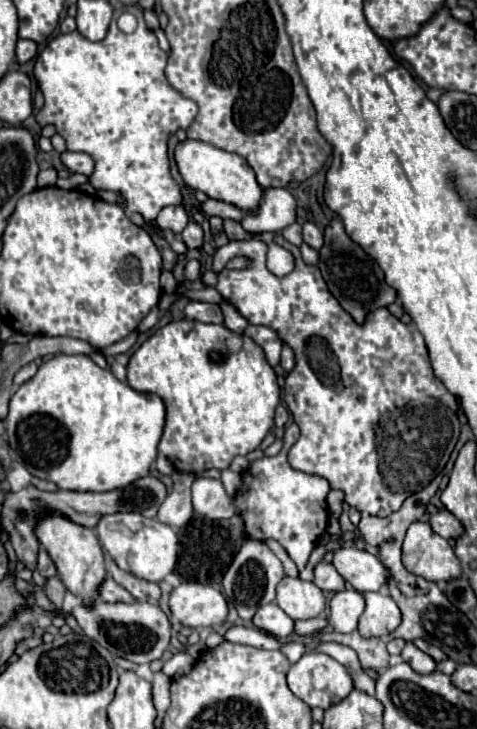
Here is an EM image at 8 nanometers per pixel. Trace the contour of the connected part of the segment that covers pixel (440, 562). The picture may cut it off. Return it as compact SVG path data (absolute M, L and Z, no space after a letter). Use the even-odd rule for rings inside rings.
M416 521L408 527L402 547L404 567L428 581L448 581L460 577L460 561L452 545L436 535L430 523Z

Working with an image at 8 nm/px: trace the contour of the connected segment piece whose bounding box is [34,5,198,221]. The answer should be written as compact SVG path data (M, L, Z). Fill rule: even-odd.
M124 5L114 11L114 19L110 23L108 35L104 41L92 43L84 39L78 31L54 37L48 47L38 55L34 63L34 77L44 95L44 107L38 111L36 121L40 127L54 125L56 133L64 137L68 151L82 151L94 159L94 173L88 177L94 189L110 189L114 193L122 193L128 201L126 207L130 211L138 211L146 221L156 219L158 211L168 205L180 205L182 195L178 185L170 175L170 159L168 159L168 137L178 129L188 129L198 113L198 105L174 91L166 81L166 53L158 47L156 35L146 27L142 9L138 5ZM130 11L138 19L138 27L134 33L126 35L118 29L118 17Z

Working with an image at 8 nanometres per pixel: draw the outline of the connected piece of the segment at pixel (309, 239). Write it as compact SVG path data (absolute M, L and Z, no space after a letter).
M304 223L304 241L306 241L312 249L320 251L320 247L322 247L322 243L324 243L324 235L322 235L322 231L320 231L314 223Z

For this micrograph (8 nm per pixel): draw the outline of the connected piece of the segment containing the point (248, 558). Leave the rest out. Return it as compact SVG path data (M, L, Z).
M246 539L242 549L234 557L234 561L230 563L222 585L224 585L224 593L226 593L228 601L236 607L238 615L244 621L250 621L260 605L272 603L276 599L276 585L282 581L282 577L284 577L282 563L266 547L266 543L264 541L256 541L256 539Z

